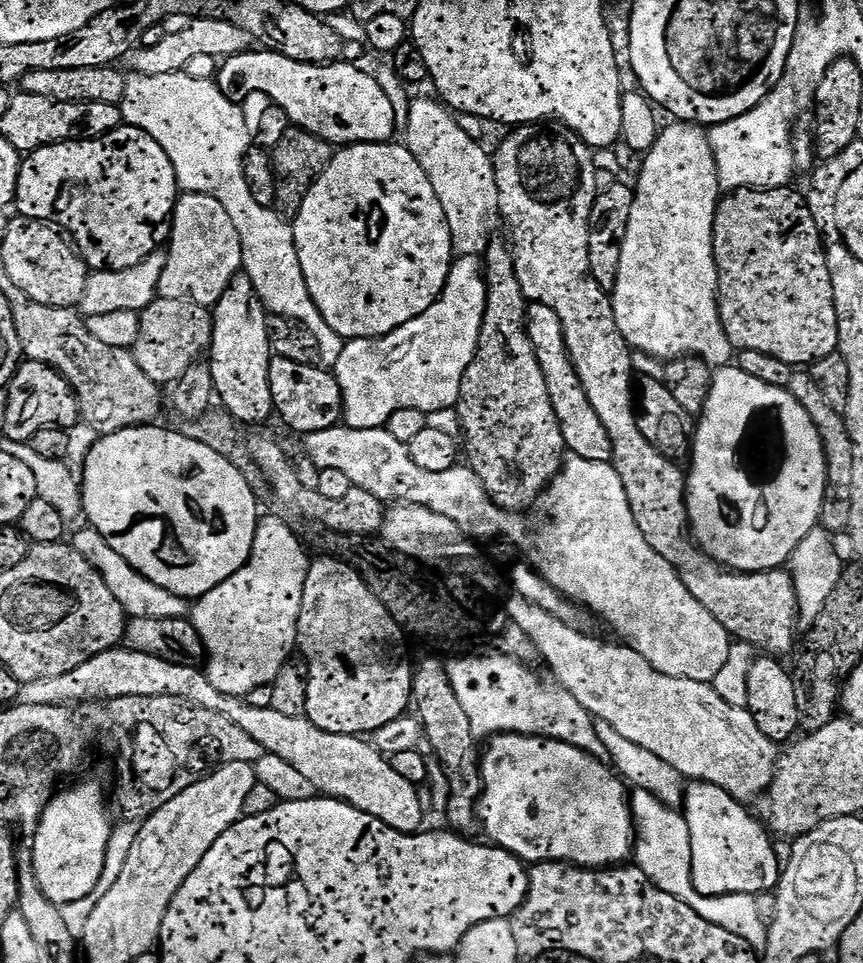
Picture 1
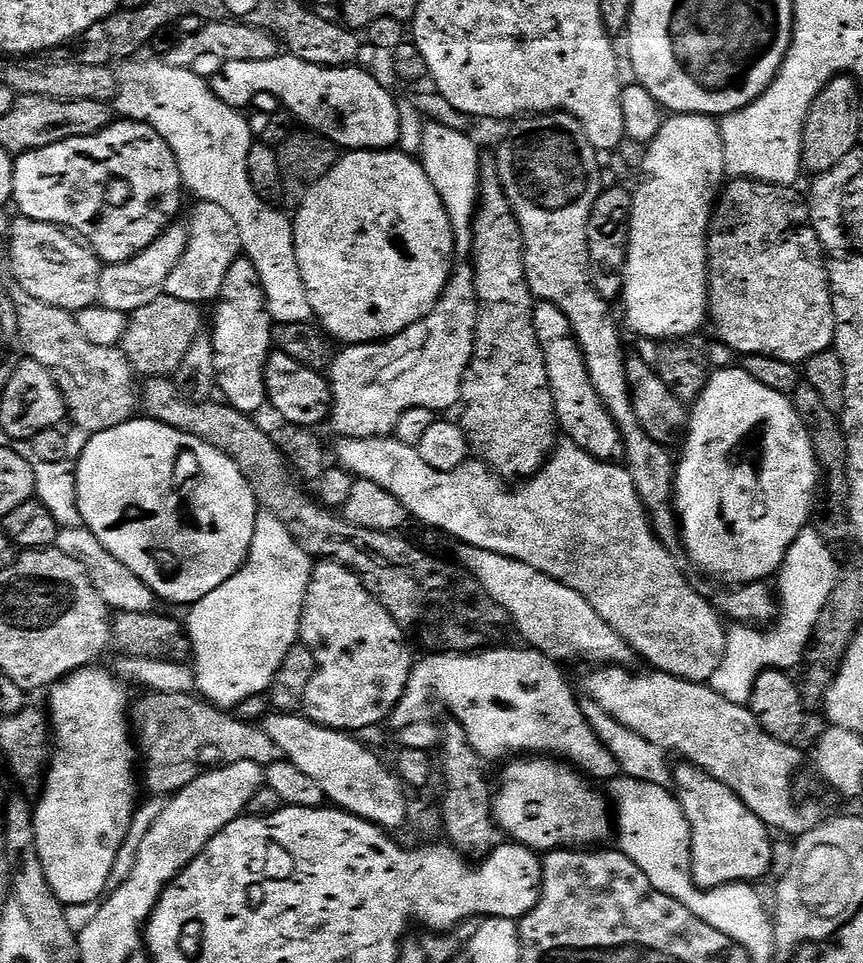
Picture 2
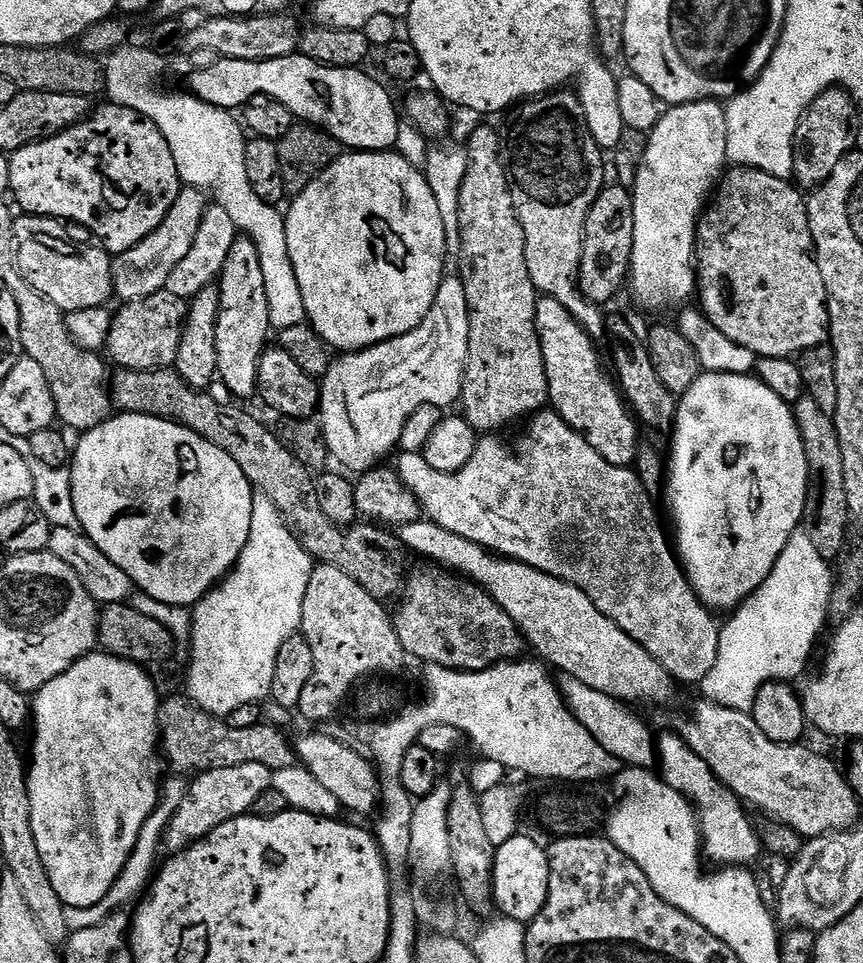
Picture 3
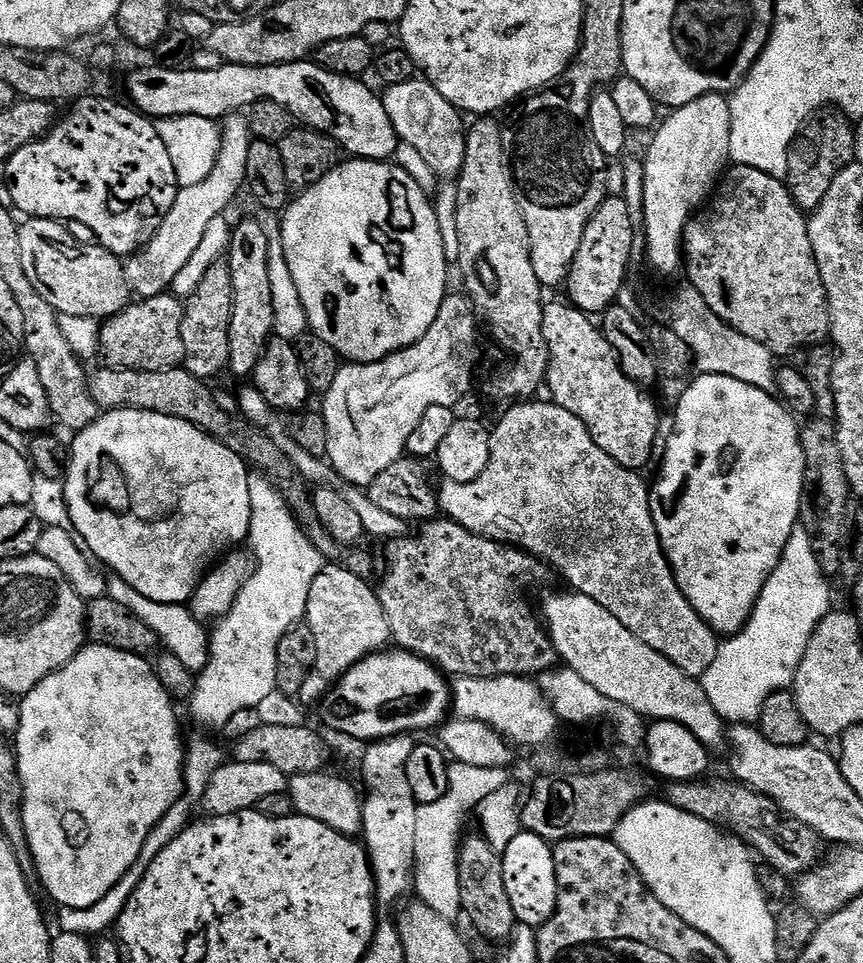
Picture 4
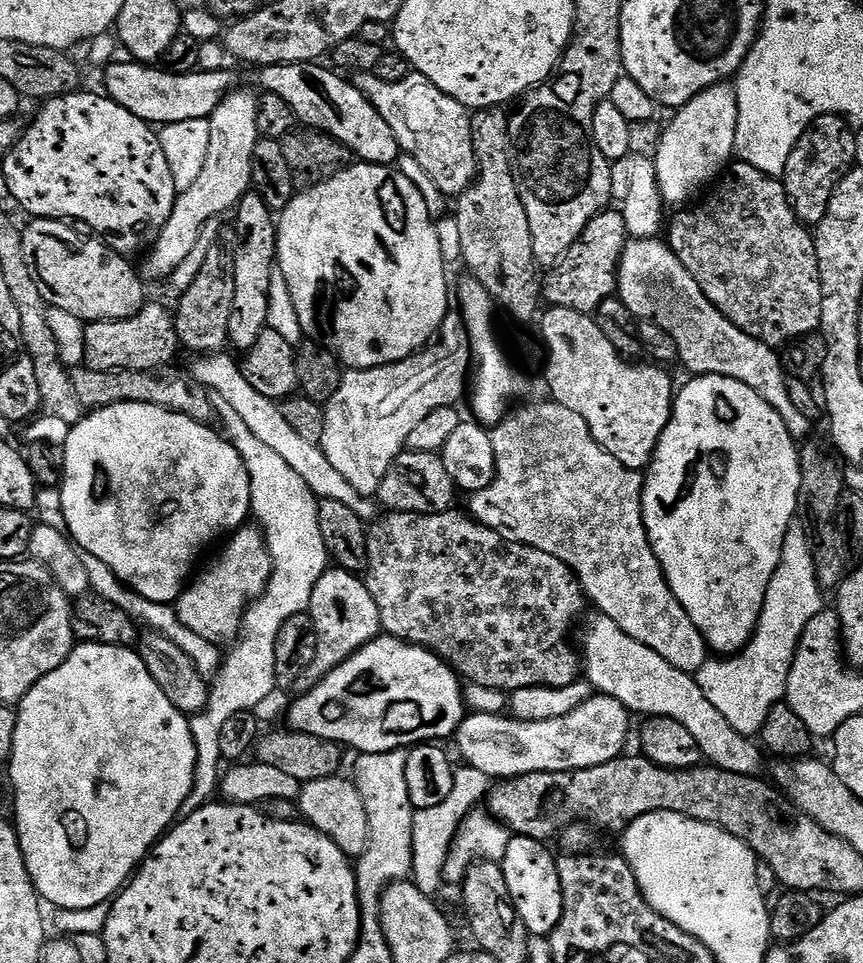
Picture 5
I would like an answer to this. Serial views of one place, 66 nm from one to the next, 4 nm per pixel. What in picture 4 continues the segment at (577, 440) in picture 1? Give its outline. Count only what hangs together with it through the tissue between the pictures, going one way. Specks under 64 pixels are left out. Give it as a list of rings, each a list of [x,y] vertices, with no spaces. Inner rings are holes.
[[[545,303],[542,334],[548,343],[547,395],[562,410],[570,410],[590,430],[594,442],[618,466],[640,472],[648,464],[656,448],[656,431],[660,428],[660,412],[641,385],[622,374],[616,355],[606,342],[603,331],[592,325],[593,317],[579,312],[571,303]]]

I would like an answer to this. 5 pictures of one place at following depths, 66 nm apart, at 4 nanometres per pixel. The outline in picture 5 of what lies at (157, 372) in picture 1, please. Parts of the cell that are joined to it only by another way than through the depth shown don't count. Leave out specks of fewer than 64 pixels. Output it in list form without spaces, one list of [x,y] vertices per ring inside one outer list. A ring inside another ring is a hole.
[[[145,303],[136,316],[121,320],[93,320],[84,330],[84,362],[83,367],[90,370],[106,370],[107,372],[125,372],[138,370],[139,372],[154,372],[158,368],[171,365],[172,355],[178,351],[174,316],[160,304]]]

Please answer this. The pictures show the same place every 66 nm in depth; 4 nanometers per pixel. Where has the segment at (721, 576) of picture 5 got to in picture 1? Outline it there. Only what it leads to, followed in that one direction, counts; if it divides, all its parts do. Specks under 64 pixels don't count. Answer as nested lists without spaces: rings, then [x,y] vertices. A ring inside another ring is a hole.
[[[725,366],[715,369],[710,398],[706,398],[706,406],[701,410],[696,425],[696,439],[692,442],[690,465],[692,469],[686,472],[686,499],[688,501],[688,523],[690,531],[701,550],[710,559],[731,568],[733,572],[769,572],[771,568],[784,568],[789,563],[802,538],[810,534],[820,522],[822,502],[826,494],[826,458],[822,450],[822,438],[818,438],[818,430],[814,422],[810,422],[810,414],[802,410],[798,398],[789,394],[787,388],[766,386],[766,382],[758,382],[758,378],[750,378],[750,374],[742,374],[735,366]]]

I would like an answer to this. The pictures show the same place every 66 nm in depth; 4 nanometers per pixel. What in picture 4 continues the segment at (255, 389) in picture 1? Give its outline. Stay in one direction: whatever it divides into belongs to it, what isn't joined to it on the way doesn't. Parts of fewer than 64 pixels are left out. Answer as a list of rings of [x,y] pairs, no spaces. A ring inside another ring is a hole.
[[[259,219],[244,220],[233,227],[226,253],[233,282],[227,367],[236,376],[251,377],[261,353],[264,352],[265,344],[274,332],[274,298],[270,294],[270,254],[273,250]]]

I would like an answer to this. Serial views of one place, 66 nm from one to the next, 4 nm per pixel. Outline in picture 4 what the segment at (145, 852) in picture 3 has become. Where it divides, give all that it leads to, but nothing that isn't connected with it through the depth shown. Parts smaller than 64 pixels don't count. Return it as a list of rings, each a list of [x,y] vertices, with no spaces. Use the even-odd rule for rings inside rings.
[[[196,740],[193,744],[187,745],[184,758],[184,792],[178,798],[178,802],[174,802],[174,806],[170,806],[170,810],[166,810],[166,814],[162,814],[162,822],[158,822],[158,826],[154,826],[154,830],[150,830],[150,834],[142,846],[142,854],[136,859],[134,866],[101,900],[94,902],[94,906],[89,908],[59,909],[60,926],[58,928],[60,932],[96,938],[107,933],[104,931],[107,928],[109,931],[115,925],[126,906],[126,902],[130,900],[130,894],[134,894],[138,882],[142,882],[150,862],[154,858],[158,858],[158,854],[162,854],[162,850],[166,850],[166,846],[170,846],[170,842],[174,842],[174,838],[178,838],[178,834],[182,834],[182,830],[186,830],[189,824],[193,823],[194,815],[192,816],[192,811],[201,807],[206,786],[210,786],[210,778],[214,778],[214,774],[220,769],[221,763],[220,752],[210,741]]]

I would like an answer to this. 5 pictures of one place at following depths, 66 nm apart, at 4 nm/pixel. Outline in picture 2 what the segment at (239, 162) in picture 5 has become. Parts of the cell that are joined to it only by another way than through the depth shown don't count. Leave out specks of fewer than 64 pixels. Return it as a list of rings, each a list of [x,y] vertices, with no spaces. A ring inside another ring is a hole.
[[[173,222],[146,250],[142,250],[134,258],[121,264],[104,264],[100,269],[99,304],[106,310],[122,310],[126,313],[142,310],[154,298],[162,295],[166,286],[166,278],[170,278],[170,270],[178,266],[182,254],[186,254],[188,230],[183,223]]]

